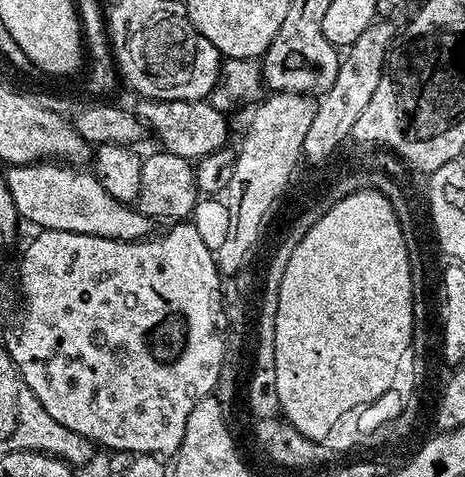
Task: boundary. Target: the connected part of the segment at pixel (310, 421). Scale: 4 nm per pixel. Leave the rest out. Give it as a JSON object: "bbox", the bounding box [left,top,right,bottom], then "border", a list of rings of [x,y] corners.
{"bbox":[276,192,417,439],"border":[[[382,192],[351,193],[344,200],[337,202],[293,250],[281,281],[281,288],[282,296],[277,301],[276,314],[277,394],[281,397],[282,415],[285,419],[306,438],[312,439],[314,436],[323,436],[323,432],[331,428],[331,420],[335,420],[339,412],[346,412],[351,404],[359,404],[359,400],[371,400],[371,396],[379,396],[379,392],[387,388],[387,384],[391,383],[391,378],[395,375],[396,364],[399,363],[399,355],[407,344],[408,334],[416,335],[417,303],[411,285],[409,250],[406,248],[395,207],[383,197]]]}

